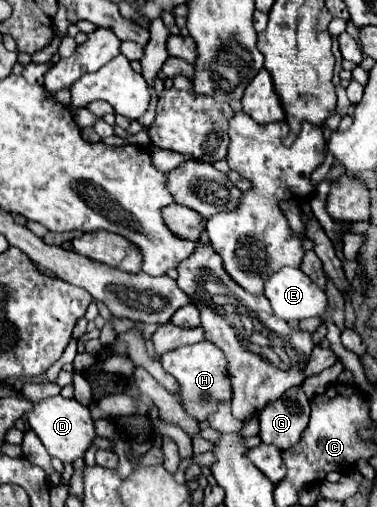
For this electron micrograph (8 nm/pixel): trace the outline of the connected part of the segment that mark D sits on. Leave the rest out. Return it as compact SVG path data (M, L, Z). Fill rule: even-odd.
M62 395L42 399L40 403L34 403L34 411L26 415L26 421L30 429L38 435L50 457L58 457L64 463L72 463L90 449L92 439L96 437L94 431L94 421L90 417L88 407L80 405L76 399L64 399Z

